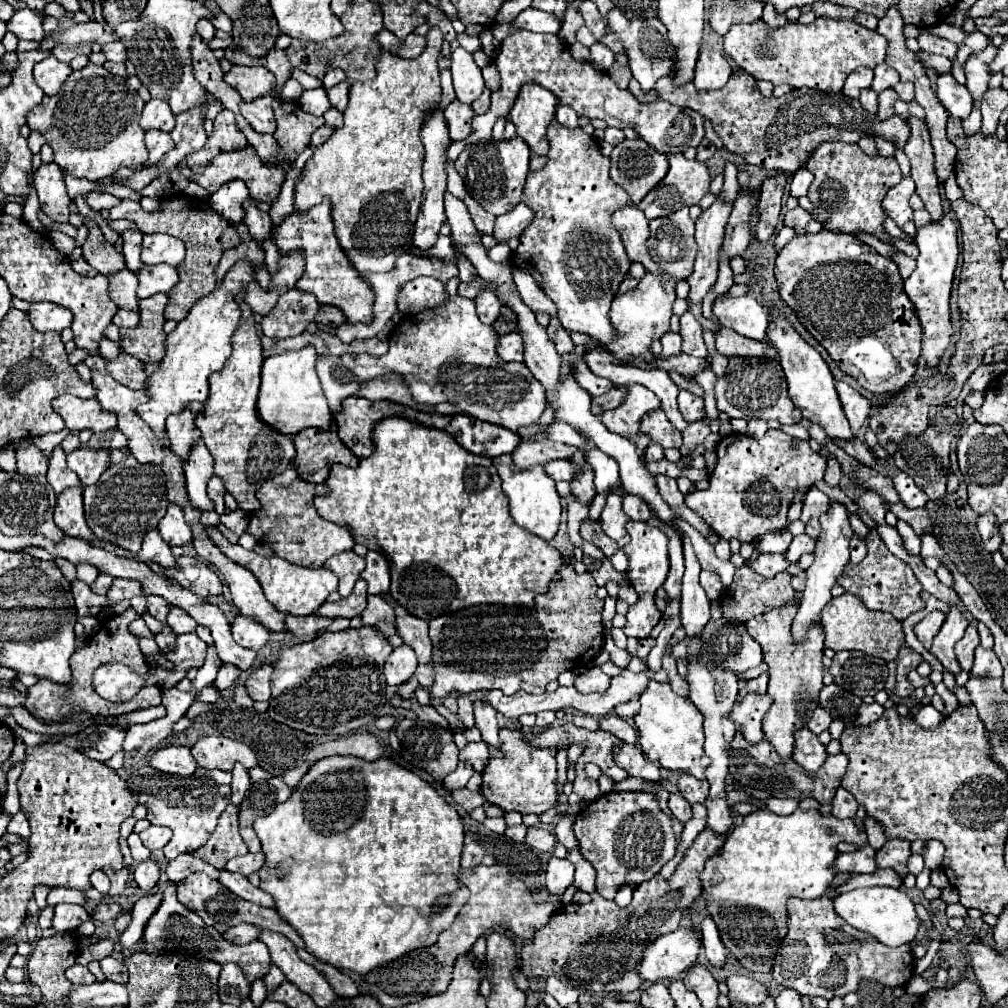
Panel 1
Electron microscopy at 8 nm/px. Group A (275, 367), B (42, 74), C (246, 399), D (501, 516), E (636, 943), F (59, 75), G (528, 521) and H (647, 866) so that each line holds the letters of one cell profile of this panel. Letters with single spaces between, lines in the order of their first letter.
A
B F
C
D
E
G
H

